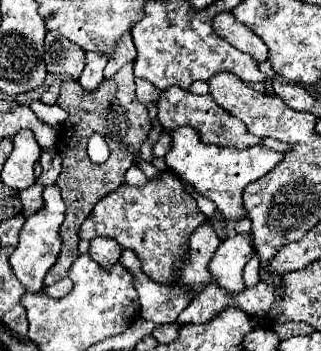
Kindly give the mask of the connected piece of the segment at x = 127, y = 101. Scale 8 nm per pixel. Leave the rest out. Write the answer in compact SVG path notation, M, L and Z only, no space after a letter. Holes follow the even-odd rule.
M123 65L119 73L111 81L103 81L95 93L83 93L79 89L77 81L63 81L61 83L61 95L59 95L59 107L67 111L67 119L59 129L59 141L57 141L57 153L61 157L63 171L57 179L57 185L61 189L63 201L67 205L67 217L61 229L63 247L59 253L57 263L49 269L45 275L45 285L53 285L59 279L67 277L67 269L77 259L77 243L79 243L79 227L91 213L93 205L105 197L107 193L115 191L125 181L125 171L135 163L135 155L139 153L139 145L147 139L151 131L151 121L147 107L135 97L135 83L133 83L133 65ZM99 133L109 143L109 159L103 165L93 165L87 155L87 139Z

